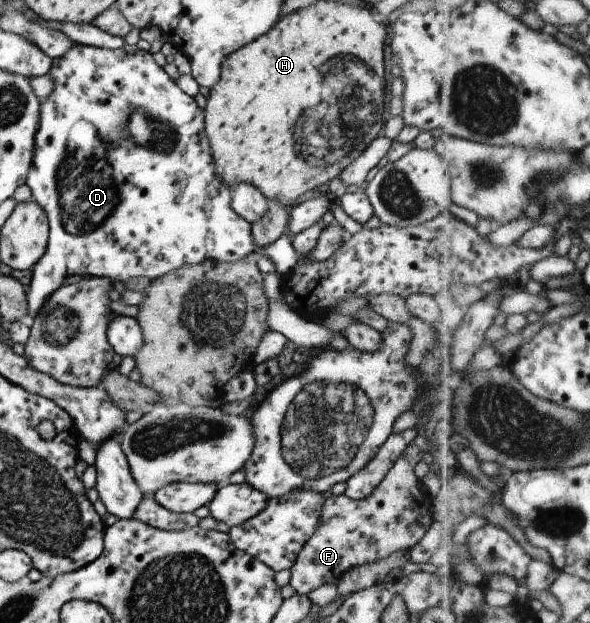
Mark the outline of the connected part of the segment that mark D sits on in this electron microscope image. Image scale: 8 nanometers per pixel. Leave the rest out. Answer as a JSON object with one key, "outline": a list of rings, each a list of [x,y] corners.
{"outline":[[[73,44],[61,57],[52,60],[48,75],[52,80],[52,91],[39,106],[38,126],[34,135],[32,164],[26,175],[25,184],[30,189],[33,199],[45,212],[48,221],[48,238],[43,255],[31,268],[31,278],[25,291],[26,314],[34,318],[42,305],[59,289],[63,279],[71,275],[109,278],[124,282],[132,277],[143,276],[155,279],[178,267],[195,265],[203,260],[234,262],[242,257],[264,255],[275,265],[277,275],[291,272],[297,263],[298,255],[291,245],[291,236],[281,235],[273,243],[259,247],[250,236],[250,223],[238,216],[230,206],[230,191],[213,173],[213,162],[208,141],[204,132],[204,113],[195,104],[192,97],[183,93],[177,84],[169,79],[163,68],[151,58],[151,52],[139,50],[135,46],[124,44],[116,50],[94,48]]]}

